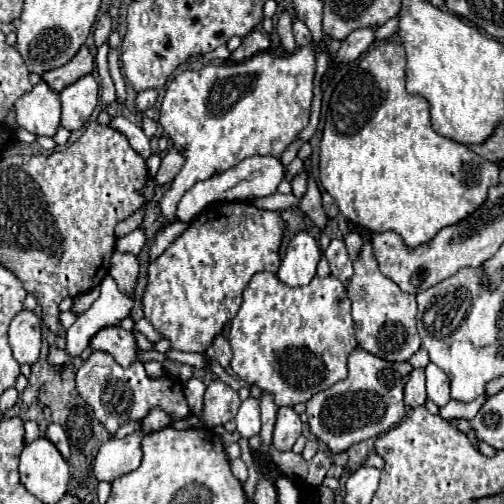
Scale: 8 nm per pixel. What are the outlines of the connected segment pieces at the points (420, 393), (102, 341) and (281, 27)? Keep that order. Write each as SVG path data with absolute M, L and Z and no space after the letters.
M414 369L410 373L410 381L404 387L404 403L408 407L420 407L428 399L426 387L424 387L424 369Z
M106 327L106 329L98 331L92 337L90 347L112 355L116 359L116 363L120 363L122 367L128 367L128 365L140 361L140 357L138 357L140 349L138 349L134 335L122 327Z
M286 9L280 11L280 15L278 15L276 31L280 35L280 41L282 41L284 51L286 53L292 53L296 49L296 43L294 43L294 35L292 35L292 17L290 17L290 13Z

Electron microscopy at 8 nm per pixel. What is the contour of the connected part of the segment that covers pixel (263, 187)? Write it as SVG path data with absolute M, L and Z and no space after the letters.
M248 157L234 169L228 169L220 175L214 175L206 181L198 181L190 191L184 193L184 197L178 203L176 217L180 221L190 223L200 211L204 211L210 203L214 201L234 201L234 199L248 199L248 197L268 197L276 193L278 183L284 179L284 169L282 163L274 157Z

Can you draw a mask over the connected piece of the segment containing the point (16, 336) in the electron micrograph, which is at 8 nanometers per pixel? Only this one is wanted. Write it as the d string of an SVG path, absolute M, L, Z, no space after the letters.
M24 309L12 319L8 337L10 337L14 359L20 365L22 363L32 365L34 361L38 361L40 345L42 345L42 325L34 311Z

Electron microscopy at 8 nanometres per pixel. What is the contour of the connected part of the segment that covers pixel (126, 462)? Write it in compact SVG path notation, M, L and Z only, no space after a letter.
M136 431L124 439L108 439L102 443L94 459L94 477L112 483L114 479L138 469L142 461L142 437L144 433Z

